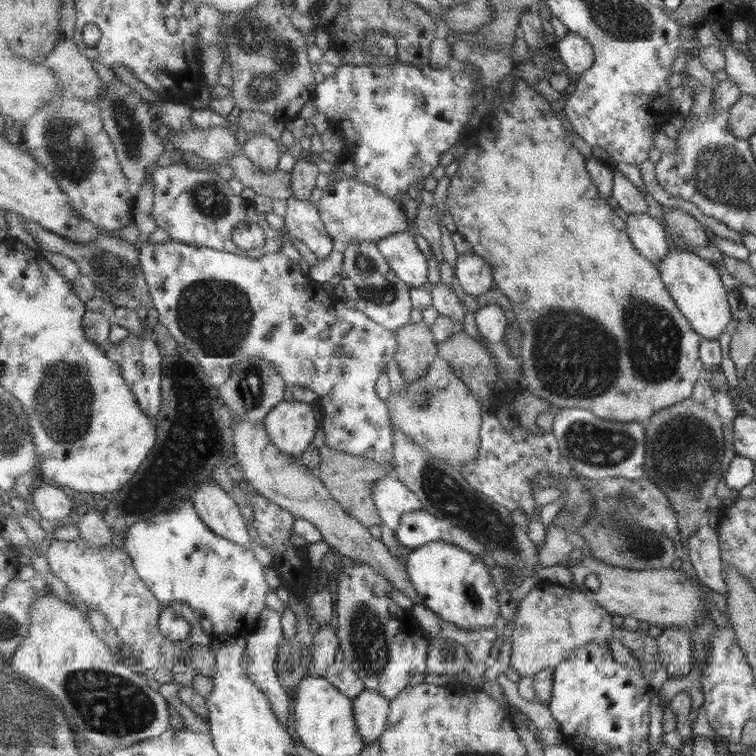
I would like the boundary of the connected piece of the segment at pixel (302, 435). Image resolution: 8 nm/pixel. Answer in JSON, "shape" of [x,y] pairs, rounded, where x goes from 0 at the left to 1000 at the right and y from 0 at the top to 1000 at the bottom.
{"shape":[[[388,526],[373,529],[348,558],[364,590],[394,606],[414,589],[419,561],[411,534]]]}

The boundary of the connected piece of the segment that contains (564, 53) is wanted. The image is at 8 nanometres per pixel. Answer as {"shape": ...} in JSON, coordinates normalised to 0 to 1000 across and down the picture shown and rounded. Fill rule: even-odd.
{"shape":[[[753,42],[733,60],[739,70],[739,85],[746,83],[753,95],[771,98],[787,82],[784,61],[763,45]]]}

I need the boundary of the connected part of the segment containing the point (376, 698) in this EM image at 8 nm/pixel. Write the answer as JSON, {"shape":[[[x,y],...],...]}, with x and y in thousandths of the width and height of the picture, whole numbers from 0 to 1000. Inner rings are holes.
{"shape":[[[483,911],[468,923],[468,943],[485,985],[501,983],[516,948],[516,926],[501,914]]]}

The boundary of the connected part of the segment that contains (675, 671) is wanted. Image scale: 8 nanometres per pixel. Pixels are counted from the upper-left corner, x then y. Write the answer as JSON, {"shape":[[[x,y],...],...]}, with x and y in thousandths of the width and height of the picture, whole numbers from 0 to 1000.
{"shape":[[[880,829],[866,843],[870,878],[880,882],[882,896],[907,894],[917,884],[914,876],[913,836],[896,829]]]}

